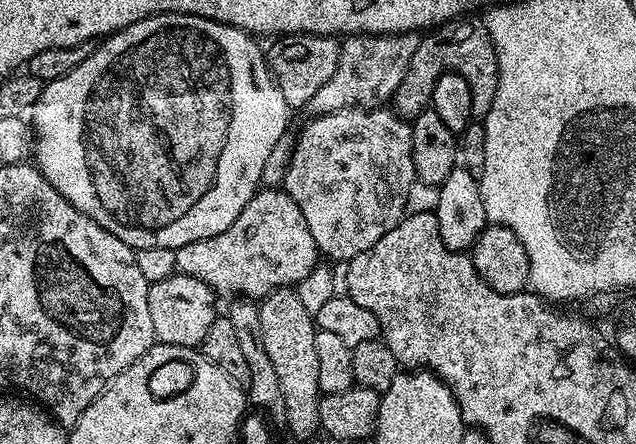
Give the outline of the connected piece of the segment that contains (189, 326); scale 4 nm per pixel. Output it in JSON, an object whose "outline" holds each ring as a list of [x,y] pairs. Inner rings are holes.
{"outline":[[[175,274],[151,284],[148,290],[148,310],[152,313],[155,341],[159,344],[185,348],[201,346],[204,334],[208,334],[208,326],[212,326],[216,315],[214,299],[216,299],[214,289],[191,276]]]}

